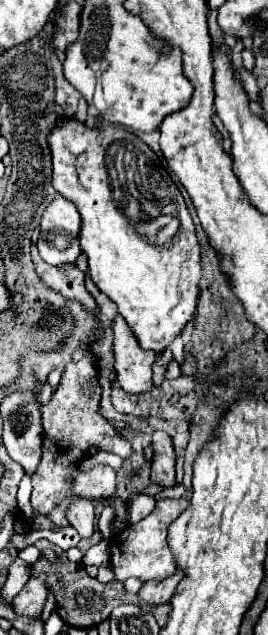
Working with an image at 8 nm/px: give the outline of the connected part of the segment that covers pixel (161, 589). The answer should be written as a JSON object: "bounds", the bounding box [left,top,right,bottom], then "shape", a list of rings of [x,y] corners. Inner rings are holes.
{"bounds":[137,571,179,605],"shape":[[[179,571],[173,577],[169,577],[169,579],[145,583],[137,595],[139,595],[139,599],[143,603],[163,605],[163,603],[167,603],[173,597],[173,591],[175,591],[175,585],[177,583],[179,583]]]}

